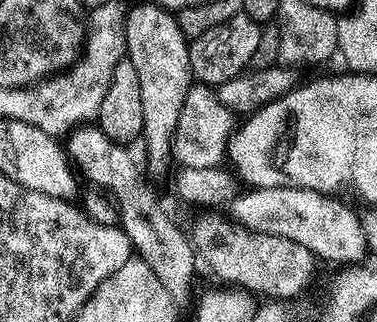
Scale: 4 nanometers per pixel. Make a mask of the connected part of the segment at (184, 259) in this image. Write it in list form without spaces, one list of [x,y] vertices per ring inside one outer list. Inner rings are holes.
[[[85,124],[67,135],[66,149],[69,159],[75,162],[82,174],[84,172],[83,177],[88,177],[88,182],[93,187],[110,192],[119,209],[118,225],[131,240],[139,261],[149,265],[162,286],[172,293],[172,299],[178,306],[188,303],[192,277],[196,274],[196,262],[198,266],[198,255],[189,235],[185,231],[183,234],[172,223],[171,216],[164,211],[155,188],[151,186],[153,183],[148,173],[148,153],[144,151],[143,141],[127,144],[115,142],[100,131],[99,125]]]

